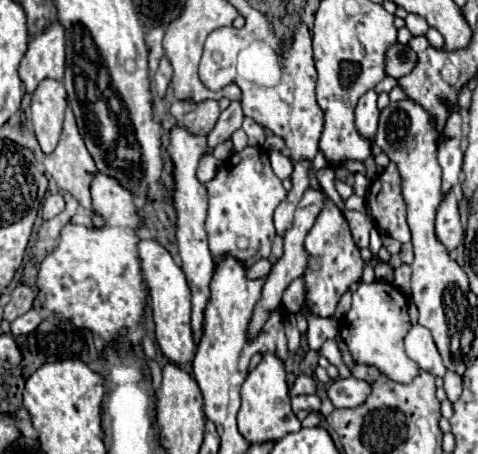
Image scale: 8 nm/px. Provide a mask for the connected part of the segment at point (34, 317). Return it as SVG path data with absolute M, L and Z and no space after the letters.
M32 308L30 312L18 316L18 318L10 324L10 328L12 328L12 334L14 334L14 336L20 336L20 334L30 334L30 332L34 332L34 330L40 326L40 322L42 322L42 314Z

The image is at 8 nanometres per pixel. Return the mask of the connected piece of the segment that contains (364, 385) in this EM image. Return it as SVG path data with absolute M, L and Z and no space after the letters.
M338 378L328 388L328 398L334 408L354 408L366 400L370 394L370 384L358 378Z

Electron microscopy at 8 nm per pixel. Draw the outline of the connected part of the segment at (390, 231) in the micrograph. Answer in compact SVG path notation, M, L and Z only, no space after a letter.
M390 162L386 170L372 182L366 202L370 206L370 214L376 226L384 234L400 242L410 242L406 202L402 198L402 176L394 162Z

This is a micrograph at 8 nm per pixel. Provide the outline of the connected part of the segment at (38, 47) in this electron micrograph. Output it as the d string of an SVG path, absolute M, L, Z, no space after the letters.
M52 22L42 34L28 40L28 50L20 62L20 80L24 82L20 124L28 120L26 110L32 104L34 90L46 78L64 78L64 32L58 22Z

